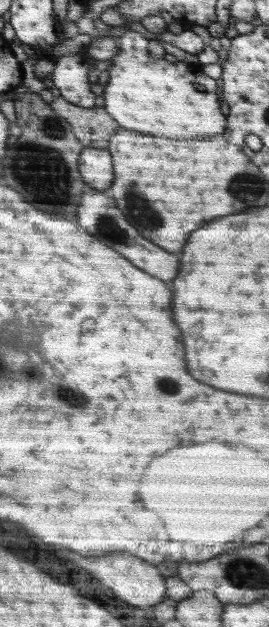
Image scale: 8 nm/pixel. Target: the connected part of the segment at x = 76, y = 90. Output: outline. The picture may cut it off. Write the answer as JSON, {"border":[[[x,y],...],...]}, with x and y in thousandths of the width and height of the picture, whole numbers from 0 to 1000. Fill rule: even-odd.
{"border":[[[320,77],[219,91],[197,89],[193,96],[193,129],[227,155],[301,172],[353,171],[357,153],[331,139],[331,112],[357,96],[323,85]]]}

